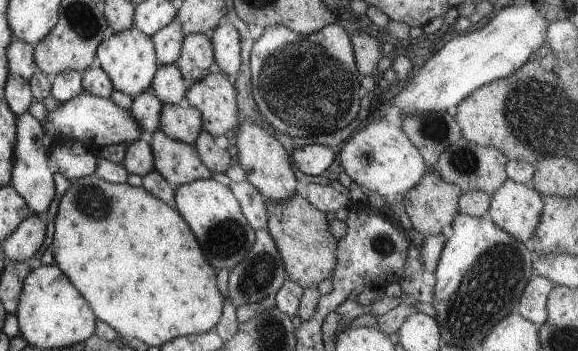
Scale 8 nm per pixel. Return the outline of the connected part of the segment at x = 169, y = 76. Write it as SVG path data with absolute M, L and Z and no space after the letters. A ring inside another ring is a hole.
M173 65L160 66L151 84L151 91L164 104L182 105L190 83L185 81Z

